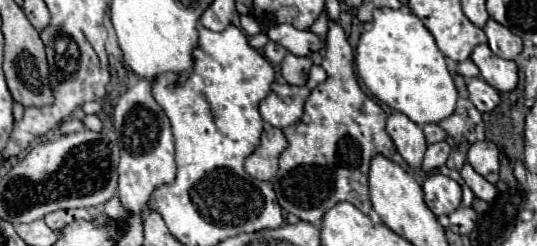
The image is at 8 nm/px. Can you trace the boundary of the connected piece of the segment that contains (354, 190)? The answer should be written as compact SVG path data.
M329 22L327 42L329 50L325 50L321 64L327 72L327 80L311 90L301 122L283 130L289 146L279 158L279 170L273 180L279 206L311 224L321 222L323 214L343 200L357 206L363 214L369 214L371 200L367 190L367 172L369 160L373 160L375 154L383 154L401 168L407 168L385 132L387 114L361 90L357 82L353 50L341 24Z

